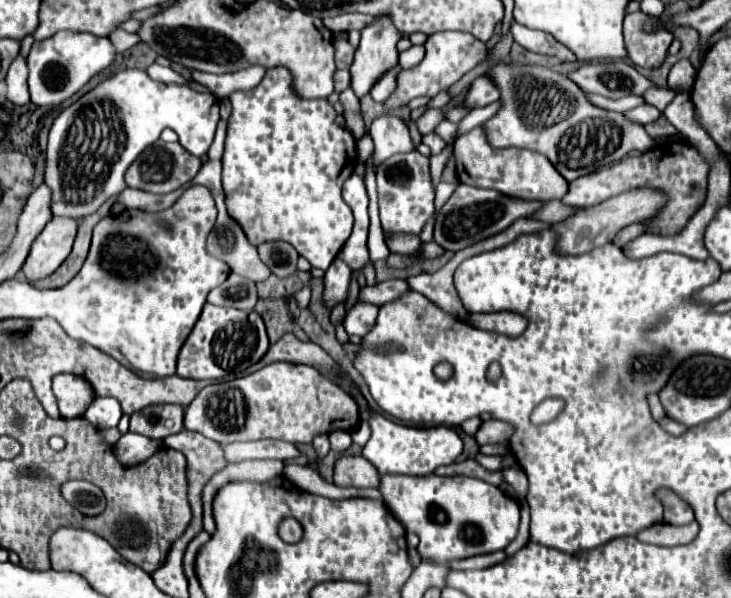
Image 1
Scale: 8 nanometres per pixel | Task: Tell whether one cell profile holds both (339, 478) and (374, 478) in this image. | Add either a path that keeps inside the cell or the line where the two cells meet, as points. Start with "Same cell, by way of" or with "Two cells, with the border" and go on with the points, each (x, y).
Same cell, by way of (340, 477), (360, 470)

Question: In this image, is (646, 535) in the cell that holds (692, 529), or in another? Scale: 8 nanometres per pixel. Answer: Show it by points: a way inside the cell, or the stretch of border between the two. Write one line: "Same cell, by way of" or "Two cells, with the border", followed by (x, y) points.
Same cell, by way of (669, 531)

